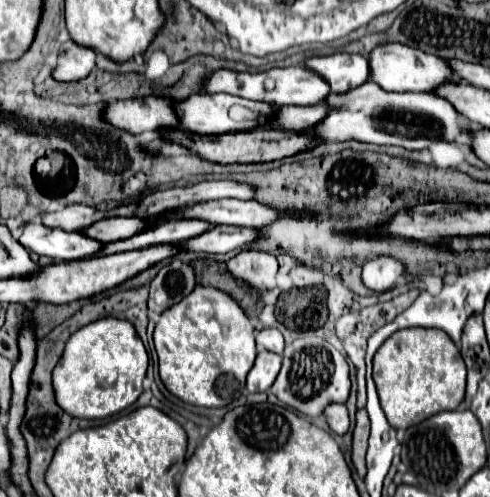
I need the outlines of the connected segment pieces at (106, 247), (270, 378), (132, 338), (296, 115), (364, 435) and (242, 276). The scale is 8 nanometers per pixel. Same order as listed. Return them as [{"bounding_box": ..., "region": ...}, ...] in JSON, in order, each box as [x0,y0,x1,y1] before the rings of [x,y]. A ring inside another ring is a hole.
[{"bounding_box":[101,220,209,256],"region":[[[185,220],[185,222],[163,222],[161,226],[153,226],[153,230],[141,232],[139,236],[135,234],[133,238],[125,238],[121,242],[111,242],[103,244],[101,256],[107,254],[117,254],[117,252],[127,252],[135,248],[147,248],[149,244],[177,244],[189,238],[195,238],[209,230],[209,222],[197,222],[197,220]]]},{"bounding_box":[247,350,281,392],"region":[[[267,350],[259,352],[255,366],[251,368],[251,372],[247,376],[247,390],[249,392],[269,390],[279,374],[279,368],[281,368],[281,356],[279,354],[273,354]]]},{"bounding_box":[53,318,149,418],"region":[[[99,318],[69,338],[61,362],[53,370],[57,404],[75,418],[107,418],[131,406],[143,392],[149,358],[135,326],[121,318]]]},{"bounding_box":[269,104,329,132],"region":[[[315,104],[315,106],[285,106],[277,118],[269,126],[281,128],[287,132],[303,132],[309,126],[317,126],[321,118],[329,114],[329,106],[325,104]]]},{"bounding_box":[353,410,369,478],"region":[[[357,410],[357,424],[353,432],[353,466],[361,478],[365,478],[365,452],[367,452],[367,440],[369,440],[369,416],[367,410]]]},{"bounding_box":[227,250,277,290],"region":[[[241,250],[235,258],[227,262],[227,268],[235,278],[251,284],[257,290],[275,288],[277,258],[269,252]]]}]

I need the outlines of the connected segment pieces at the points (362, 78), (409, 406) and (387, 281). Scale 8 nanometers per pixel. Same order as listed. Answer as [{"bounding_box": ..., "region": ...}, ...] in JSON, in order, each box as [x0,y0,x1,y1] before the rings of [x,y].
[{"bounding_box":[307,54,369,94],"region":[[[331,54],[321,58],[309,58],[307,68],[323,74],[335,94],[349,92],[369,80],[369,62],[357,54]]]},{"bounding_box":[373,328,467,430],"region":[[[405,328],[401,332],[395,332],[389,340],[385,340],[385,344],[377,350],[373,358],[373,380],[377,384],[383,412],[393,428],[405,430],[437,412],[455,410],[465,398],[465,378],[467,368],[459,348],[443,330],[437,328]]]},{"bounding_box":[363,256,407,292],"region":[[[375,256],[363,264],[363,284],[375,292],[387,292],[395,286],[397,278],[407,270],[405,262],[393,256]]]}]

